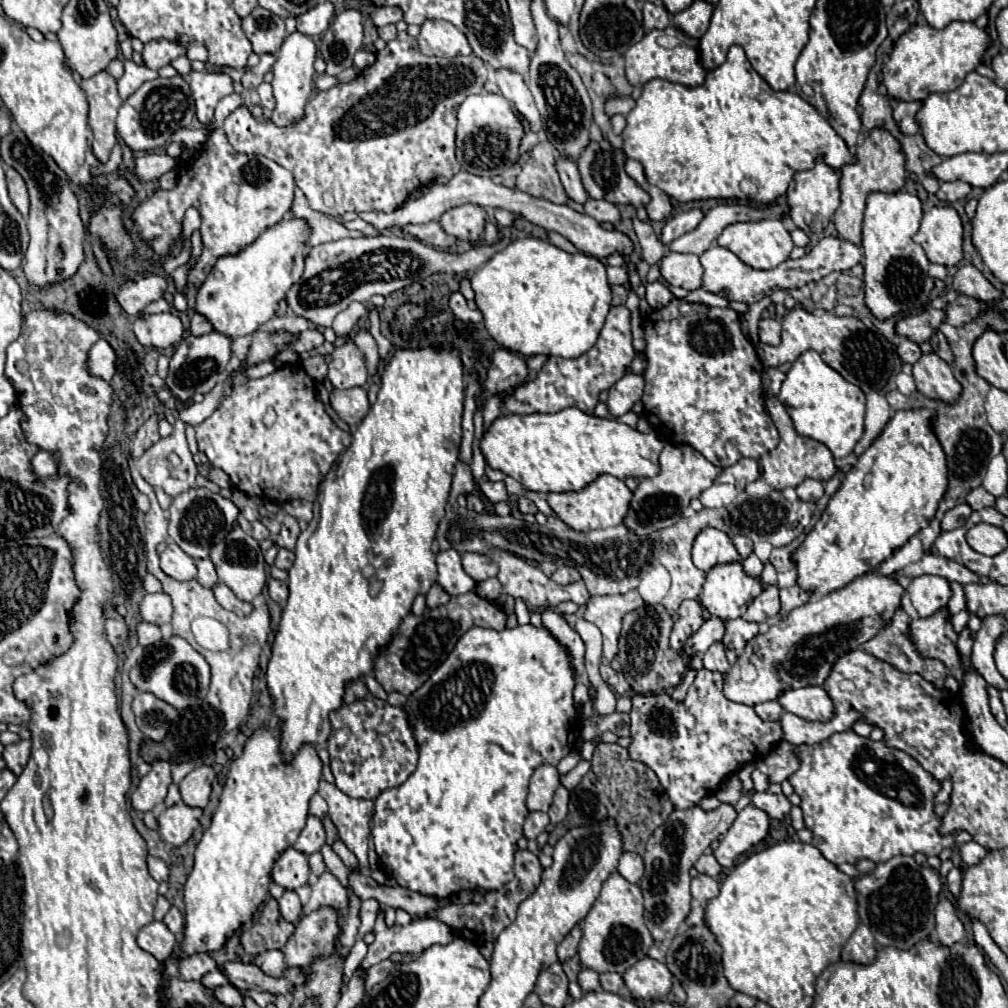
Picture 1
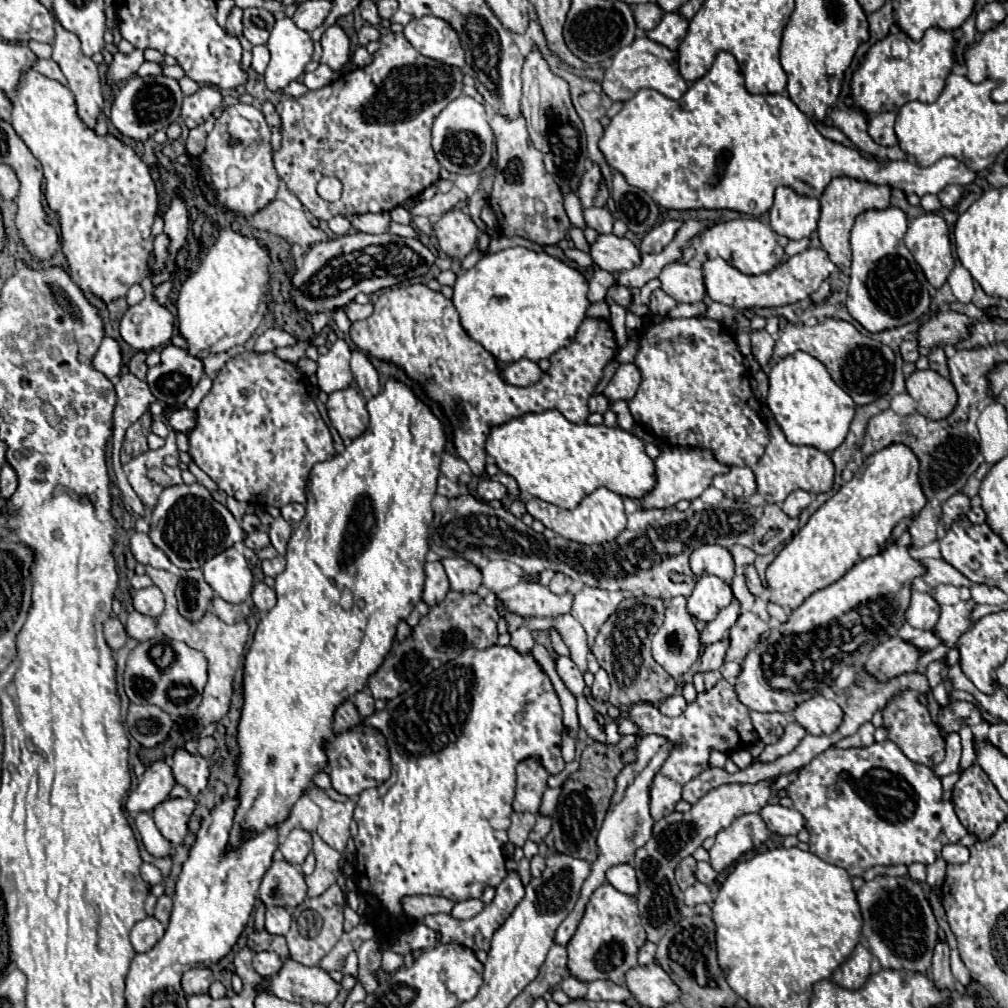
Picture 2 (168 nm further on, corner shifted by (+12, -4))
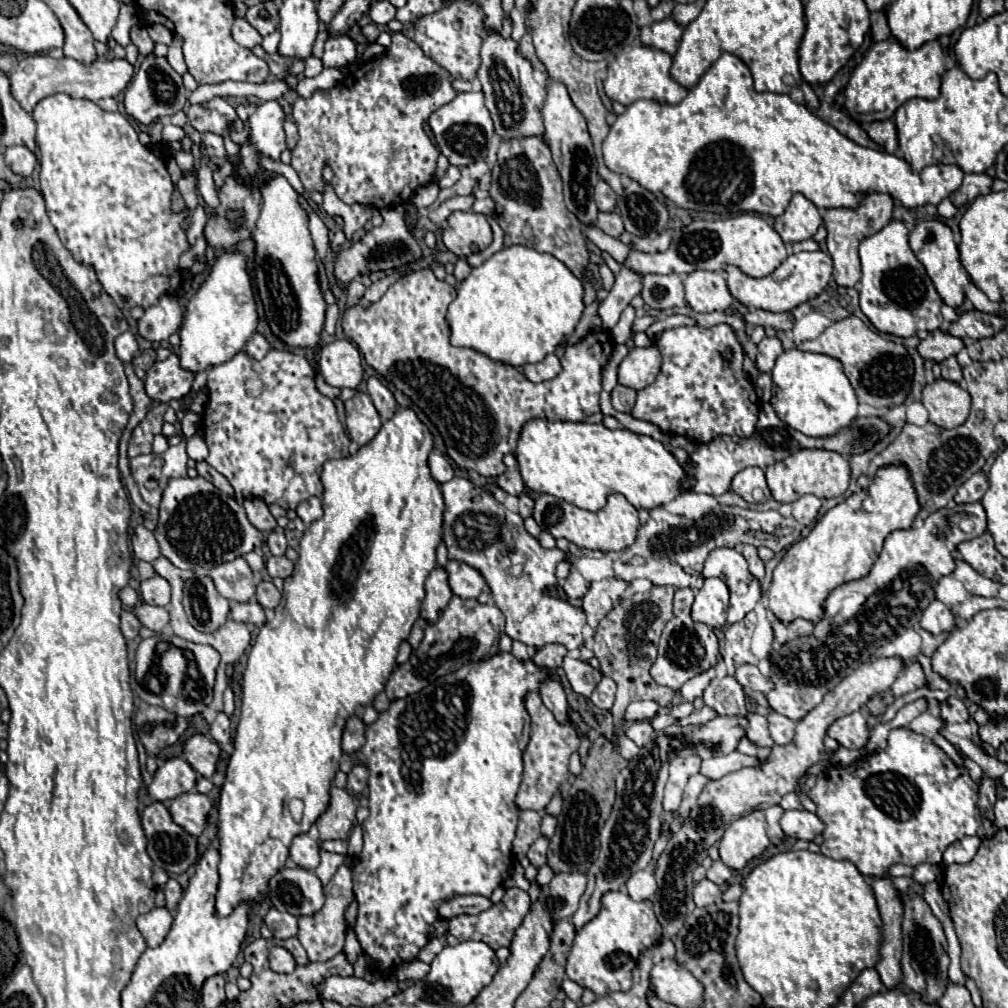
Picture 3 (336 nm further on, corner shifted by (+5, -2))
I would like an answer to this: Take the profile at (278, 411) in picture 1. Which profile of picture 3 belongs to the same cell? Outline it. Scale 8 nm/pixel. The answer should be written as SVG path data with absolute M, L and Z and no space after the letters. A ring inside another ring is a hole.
M273 349L257 361L241 351L229 363L209 369L207 387L209 403L203 413L203 437L209 447L207 463L227 477L235 489L235 497L257 497L267 505L277 503L283 509L295 509L311 495L323 495L323 463L335 457L347 457L351 441L337 417L335 403L317 391L315 369L305 355Z

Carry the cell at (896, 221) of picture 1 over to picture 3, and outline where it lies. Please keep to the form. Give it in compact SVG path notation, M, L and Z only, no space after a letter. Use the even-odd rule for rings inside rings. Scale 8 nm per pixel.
M891 221L873 237L863 239L859 245L859 257L863 265L859 289L861 311L881 333L913 337L931 333L943 323L943 299L937 295L921 263L917 263L917 257L907 241L907 227L901 221Z

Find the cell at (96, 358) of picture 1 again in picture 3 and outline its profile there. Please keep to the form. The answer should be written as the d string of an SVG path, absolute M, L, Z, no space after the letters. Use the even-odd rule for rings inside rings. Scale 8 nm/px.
M131 331L121 333L121 335L117 337L117 341L115 341L115 349L117 349L117 357L119 357L123 363L131 361L131 359L135 357L137 349L139 349L135 335L133 335Z

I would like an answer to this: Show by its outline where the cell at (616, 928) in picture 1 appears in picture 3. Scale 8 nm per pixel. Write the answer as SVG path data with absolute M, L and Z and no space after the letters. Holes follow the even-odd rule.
M609 891L603 895L601 913L577 931L573 949L567 959L567 977L583 989L591 989L597 997L613 991L629 991L631 971L637 957L657 945L661 939L661 925L653 911L651 901L633 901L625 891Z

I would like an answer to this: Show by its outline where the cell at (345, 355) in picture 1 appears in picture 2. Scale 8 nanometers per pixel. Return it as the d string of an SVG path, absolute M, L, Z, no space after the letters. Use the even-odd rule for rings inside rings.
M338 339L324 355L318 359L318 387L324 393L334 393L350 387L354 381L350 371L350 347L344 339Z

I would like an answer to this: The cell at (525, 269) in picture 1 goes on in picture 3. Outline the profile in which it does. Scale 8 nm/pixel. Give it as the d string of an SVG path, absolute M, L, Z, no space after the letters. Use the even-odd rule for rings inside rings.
M513 245L497 251L483 265L475 267L459 285L457 299L447 311L447 325L451 331L449 341L451 345L475 349L487 355L491 361L523 367L527 363L539 363L547 353L553 353L565 341L565 337L575 331L583 309L583 283L559 259L531 247Z

